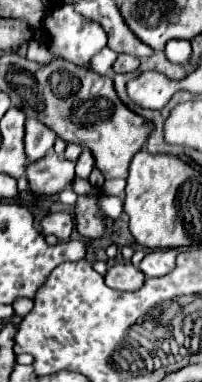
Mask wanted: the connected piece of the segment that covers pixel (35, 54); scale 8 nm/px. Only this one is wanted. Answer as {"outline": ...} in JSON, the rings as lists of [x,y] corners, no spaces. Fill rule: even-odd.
{"outline":[[[29,40],[29,44],[27,44],[27,58],[29,60],[35,60],[35,62],[51,62],[51,60],[55,60],[57,56],[51,56],[51,52],[45,48],[45,44],[41,44],[41,42],[37,42],[37,40]]]}

